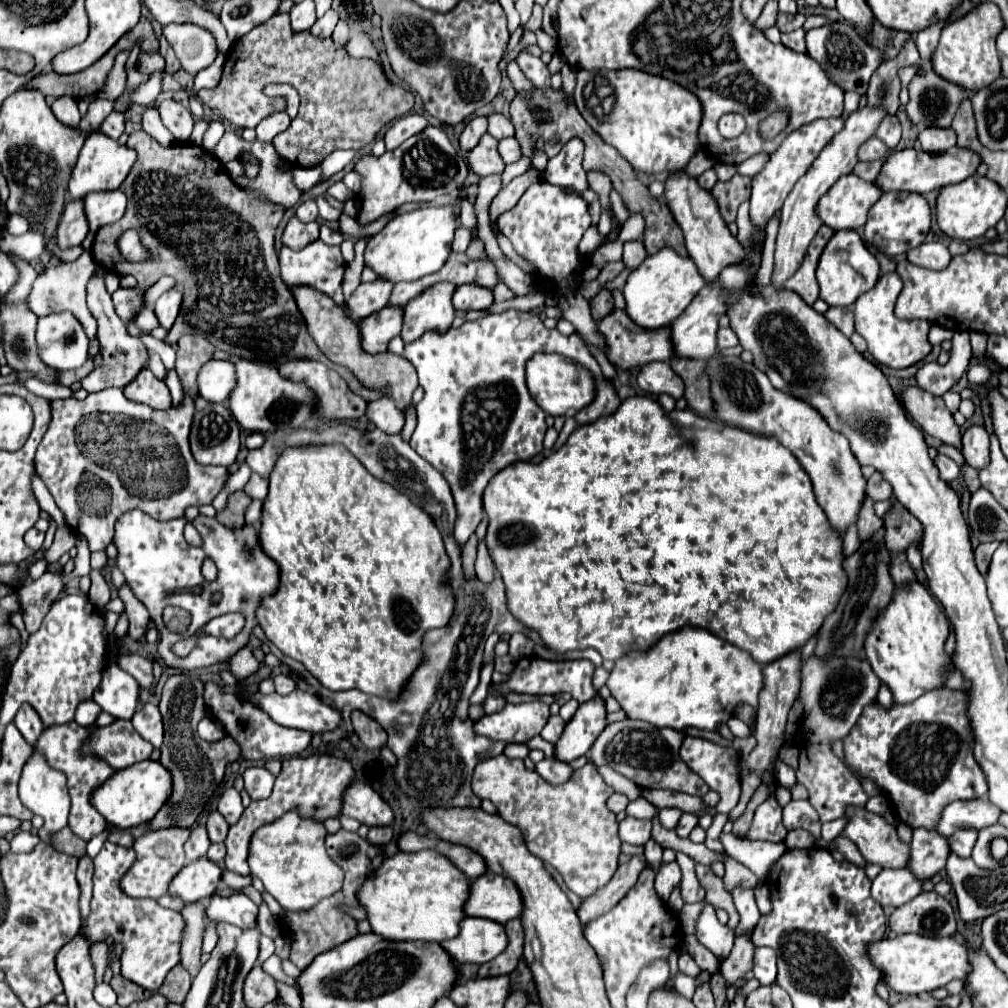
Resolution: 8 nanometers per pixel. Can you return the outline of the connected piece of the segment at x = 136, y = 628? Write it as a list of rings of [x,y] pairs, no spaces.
[[[123,585],[119,589],[119,597],[123,599],[125,603],[125,611],[129,615],[129,637],[133,641],[139,641],[145,631],[147,631],[147,625],[149,625],[149,613],[145,609],[145,605],[141,601],[135,599],[135,595],[131,593],[131,589],[127,589],[127,585]]]

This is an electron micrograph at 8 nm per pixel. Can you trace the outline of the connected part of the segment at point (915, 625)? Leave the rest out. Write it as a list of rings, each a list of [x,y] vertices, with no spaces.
[[[911,581],[905,587],[895,587],[889,605],[877,611],[865,635],[863,651],[875,675],[891,689],[893,699],[911,703],[927,689],[943,685],[939,669],[951,663],[949,655],[943,651],[947,635],[949,623],[943,609],[919,581]]]

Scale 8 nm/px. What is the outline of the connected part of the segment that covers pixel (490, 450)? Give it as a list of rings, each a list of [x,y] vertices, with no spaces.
[[[517,309],[489,313],[487,317],[481,317],[477,321],[463,323],[459,329],[449,329],[445,335],[425,333],[419,341],[409,343],[407,351],[403,353],[403,357],[411,361],[417,369],[419,385],[425,389],[423,401],[415,405],[417,427],[409,443],[425,461],[429,461],[435,469],[443,473],[451,487],[457,507],[455,541],[459,547],[467,543],[467,539],[475,533],[485,515],[483,489],[487,487],[489,479],[503,467],[515,461],[529,461],[533,455],[543,451],[543,437],[547,431],[545,413],[525,389],[525,361],[535,353],[557,353],[577,361],[595,377],[601,375],[599,363],[577,333],[565,337],[557,329],[545,329],[539,317]]]

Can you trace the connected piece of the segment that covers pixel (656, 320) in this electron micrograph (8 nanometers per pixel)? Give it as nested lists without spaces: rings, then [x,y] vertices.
[[[663,247],[659,253],[649,255],[629,275],[623,289],[623,295],[627,301],[625,311],[641,327],[647,327],[647,329],[665,327],[687,309],[687,305],[693,301],[693,297],[701,291],[703,285],[705,285],[705,279],[695,267],[691,257],[681,257],[671,247]]]

